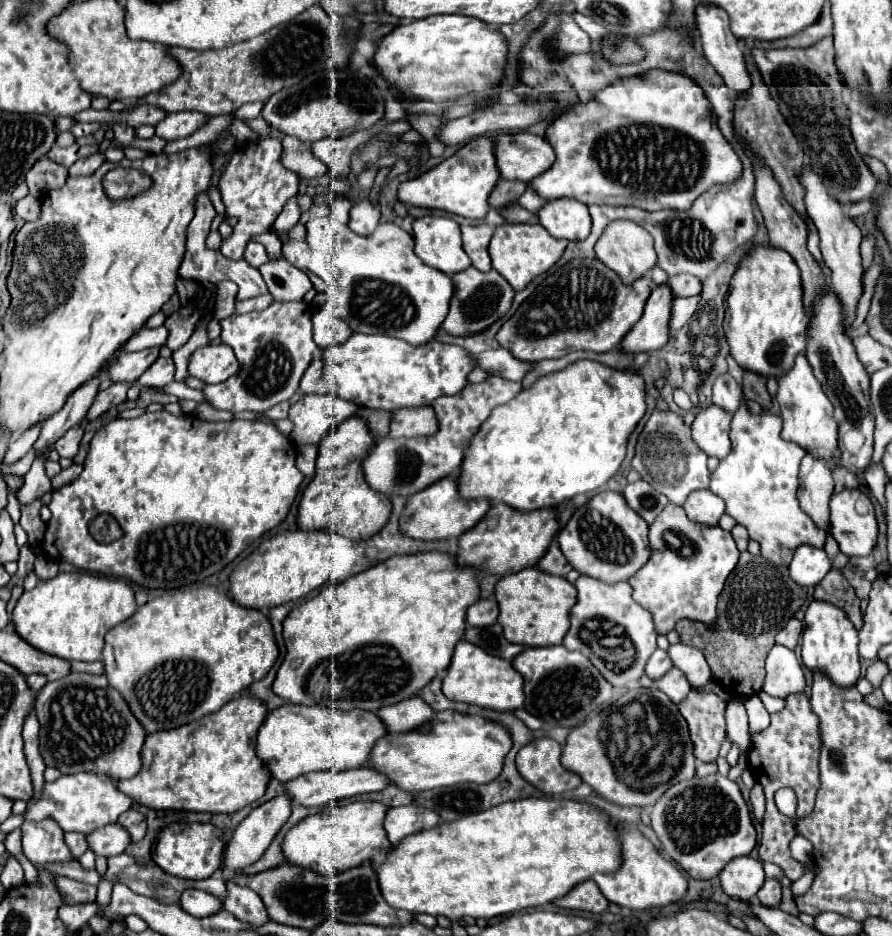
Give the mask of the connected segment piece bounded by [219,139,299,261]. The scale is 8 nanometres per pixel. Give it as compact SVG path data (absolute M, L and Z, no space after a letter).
M259 139L257 143L241 145L237 153L233 155L233 159L227 163L227 169L219 181L219 191L221 191L221 199L225 203L227 215L233 215L239 219L237 225L233 227L233 235L221 245L221 253L227 259L235 259L235 261L243 259L249 237L255 233L271 231L287 199L299 193L299 175L285 169L279 163L279 155L281 155L281 141Z

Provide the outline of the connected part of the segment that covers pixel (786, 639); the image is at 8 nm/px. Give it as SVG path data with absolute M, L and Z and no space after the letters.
M791 617L789 623L783 627L783 631L779 631L779 635L775 637L775 643L793 649L797 645L797 641L799 641L801 629L803 629L803 623L797 617Z

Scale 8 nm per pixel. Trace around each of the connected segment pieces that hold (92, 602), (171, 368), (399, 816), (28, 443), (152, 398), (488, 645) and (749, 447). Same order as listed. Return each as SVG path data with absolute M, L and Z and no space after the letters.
M69 571L39 581L35 589L25 591L13 609L13 621L15 631L27 639L27 643L45 653L69 661L95 661L101 657L105 633L131 617L135 609L135 593L125 579Z
M159 357L139 379L137 383L143 385L143 387L165 387L173 381L173 375L175 375L175 365L173 365L173 359L165 359L165 357Z
M407 805L407 807L391 807L385 817L385 831L393 847L397 847L407 835L427 831L443 823L443 819L425 807Z
M37 423L35 427L29 427L19 439L15 439L15 441L11 443L11 447L9 447L7 457L5 457L3 463L15 463L19 457L23 457L23 455L33 447L33 443L39 439L41 427L43 427L43 423Z
M143 389L141 397L139 397L141 405L149 405L149 403L161 403L161 405L165 405L165 403L173 403L173 401L177 401L175 395L161 393L161 391L155 391L155 389Z
M499 623L491 625L491 627L467 627L465 631L465 639L479 645L481 649L485 649L487 653L495 655L495 657L503 657L507 661L511 661L515 655L519 655L525 647L523 645L513 645L503 637L503 627Z
M743 399L741 409L733 415L729 437L731 453L711 475L711 491L725 501L725 513L761 543L761 555L775 565L789 565L801 545L823 549L826 534L815 527L797 503L797 475L805 451L781 439L781 417L771 413L751 415Z

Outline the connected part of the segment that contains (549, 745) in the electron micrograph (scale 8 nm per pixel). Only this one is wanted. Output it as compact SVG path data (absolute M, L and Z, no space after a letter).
M535 739L517 753L519 775L543 795L561 797L581 785L575 773L561 767L561 747L553 739Z

